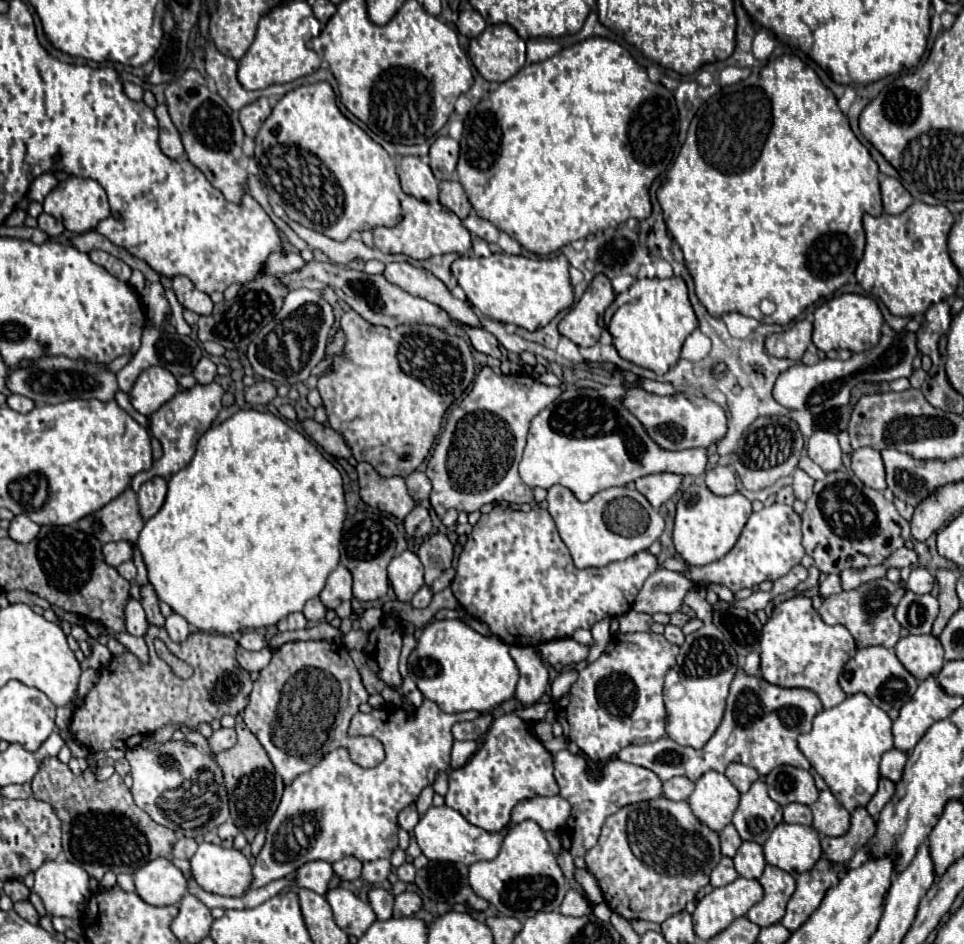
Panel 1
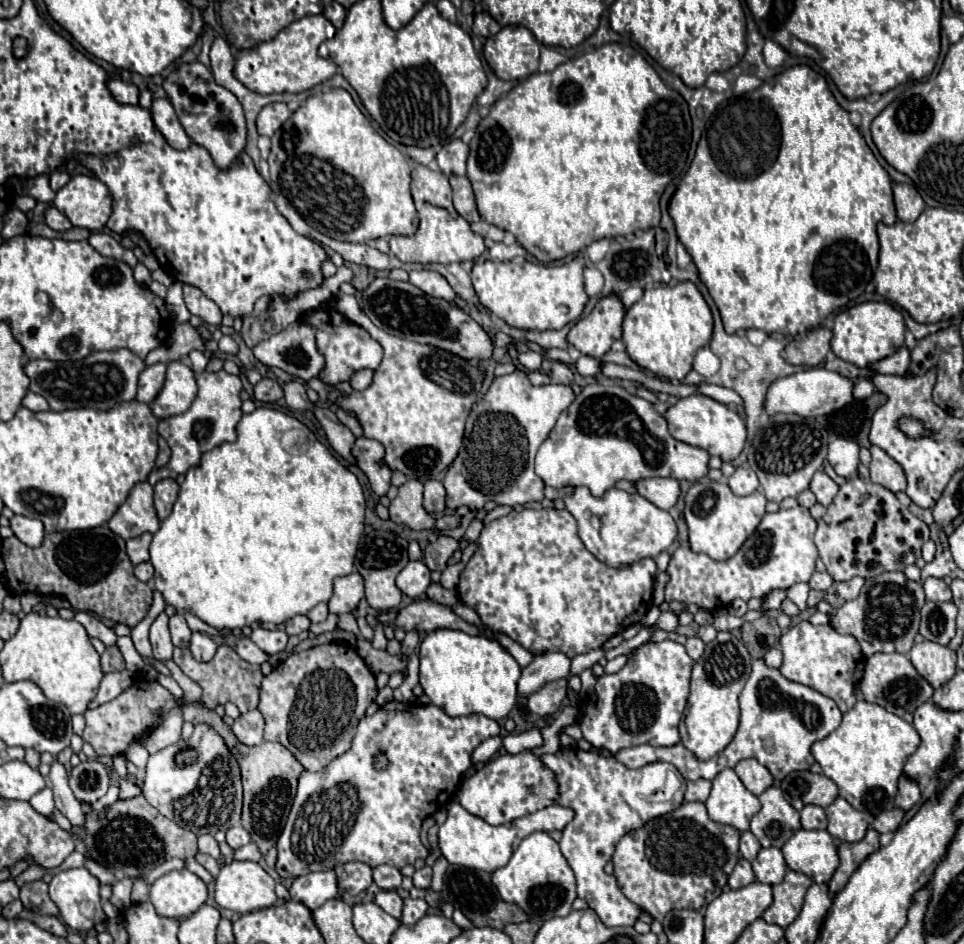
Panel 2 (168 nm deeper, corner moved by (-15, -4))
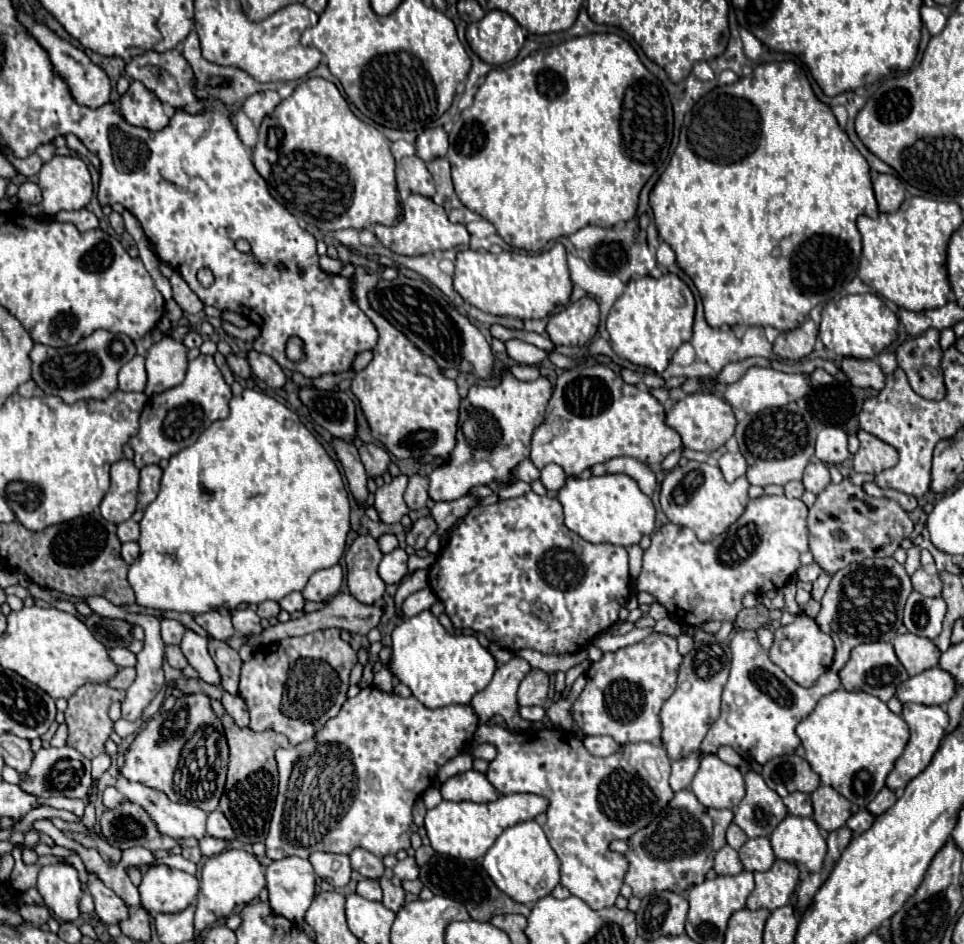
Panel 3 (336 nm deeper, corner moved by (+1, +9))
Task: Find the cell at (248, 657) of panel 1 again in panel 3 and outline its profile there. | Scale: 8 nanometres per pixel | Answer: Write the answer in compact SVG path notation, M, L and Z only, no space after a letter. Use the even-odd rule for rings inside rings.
M206 611L206 613L200 613L200 615L194 615L194 621L202 629L206 629L210 635L214 635L214 639L226 641L228 637L234 635L234 627L232 627L230 617L218 613L218 611Z

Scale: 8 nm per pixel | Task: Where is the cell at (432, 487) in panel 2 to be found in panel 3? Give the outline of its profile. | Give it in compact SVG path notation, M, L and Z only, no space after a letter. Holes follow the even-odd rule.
M412 475L404 493L404 501L412 511L422 509L428 501L428 479L420 475Z

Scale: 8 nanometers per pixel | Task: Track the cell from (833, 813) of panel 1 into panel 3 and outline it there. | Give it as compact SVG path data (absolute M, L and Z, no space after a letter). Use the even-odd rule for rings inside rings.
M820 785L812 793L814 805L814 821L824 831L836 831L846 825L846 821L858 811L858 805L844 799L836 789L828 785Z

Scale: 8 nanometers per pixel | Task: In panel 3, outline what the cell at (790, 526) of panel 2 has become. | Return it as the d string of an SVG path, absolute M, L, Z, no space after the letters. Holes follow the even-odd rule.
M762 495L750 499L742 517L728 529L728 533L702 543L692 529L674 523L662 525L652 535L652 545L644 551L642 573L636 579L636 591L646 591L658 599L658 603L668 611L670 619L682 625L698 627L708 621L732 621L742 609L742 599L746 593L764 595L772 589L782 589L798 571L800 555L808 551L808 527L806 527L808 507L802 499L788 499L776 495Z

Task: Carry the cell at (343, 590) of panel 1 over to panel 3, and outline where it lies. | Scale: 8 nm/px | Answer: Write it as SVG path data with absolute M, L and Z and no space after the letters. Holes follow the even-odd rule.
M340 565L320 569L306 583L302 597L306 601L328 601L330 597L334 597L338 593L340 585L342 585L342 567Z

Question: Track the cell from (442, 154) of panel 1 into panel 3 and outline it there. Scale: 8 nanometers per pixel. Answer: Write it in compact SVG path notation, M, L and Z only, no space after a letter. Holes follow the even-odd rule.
M442 127L426 129L422 135L416 137L416 155L426 163L438 157L444 157L448 151L448 135Z

